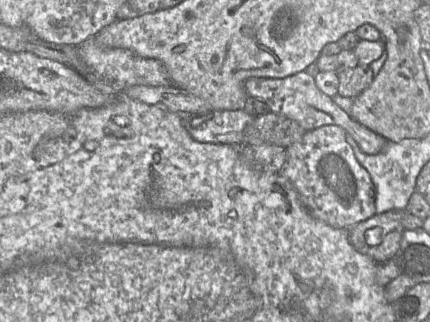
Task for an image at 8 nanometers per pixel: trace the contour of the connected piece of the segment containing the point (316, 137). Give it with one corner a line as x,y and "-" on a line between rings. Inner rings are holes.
325,125
306,132
286,151
287,159
280,174
291,183
313,218
333,228
349,229
376,214
371,176
358,162
342,127

